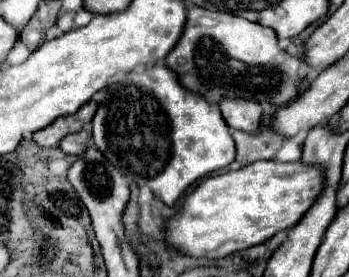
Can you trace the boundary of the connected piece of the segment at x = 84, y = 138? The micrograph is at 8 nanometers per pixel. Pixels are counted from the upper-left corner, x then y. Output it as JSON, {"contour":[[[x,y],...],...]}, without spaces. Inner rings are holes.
{"contour":[[[82,130],[82,132],[76,132],[76,134],[68,134],[66,138],[62,138],[60,140],[60,150],[64,152],[64,154],[76,154],[76,156],[80,156],[82,152],[84,152],[84,148],[90,144],[90,132],[86,132],[86,130]]]}

